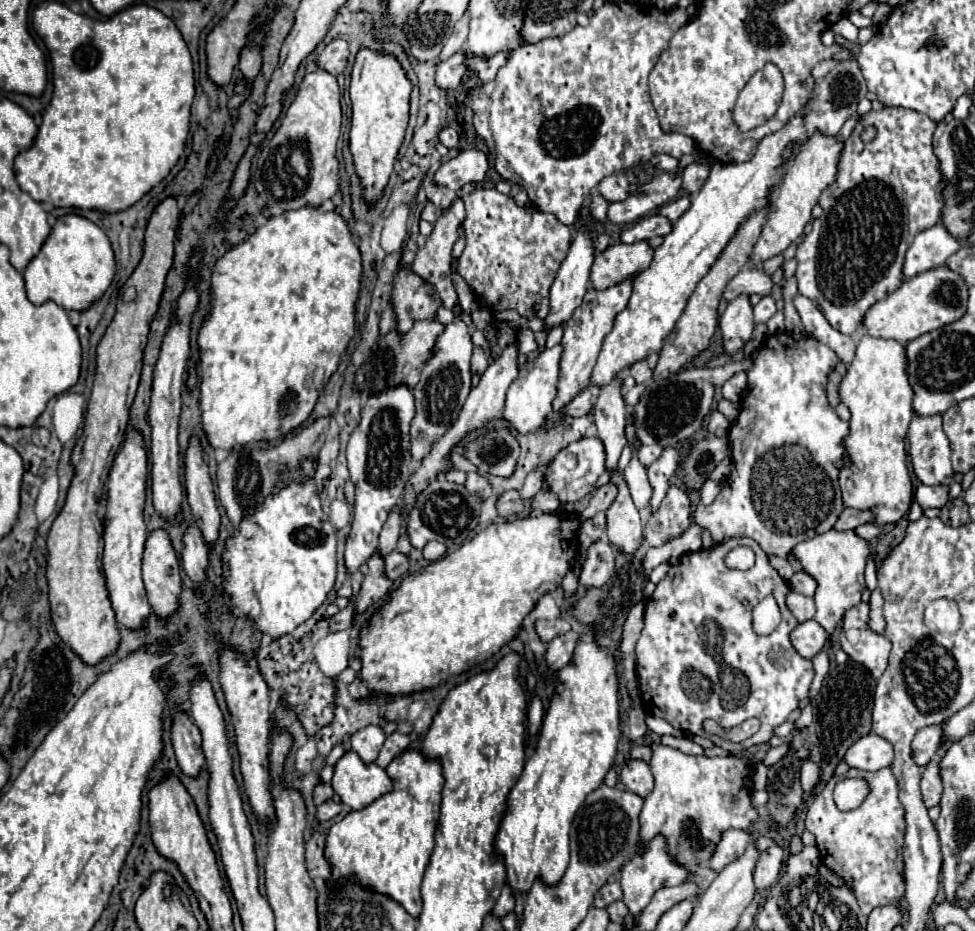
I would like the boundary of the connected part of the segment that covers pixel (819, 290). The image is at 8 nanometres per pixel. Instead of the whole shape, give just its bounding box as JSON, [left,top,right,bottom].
[795,108,947,334]

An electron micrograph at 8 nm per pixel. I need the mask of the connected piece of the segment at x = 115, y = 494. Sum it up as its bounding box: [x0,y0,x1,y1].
[103,432,151,630]

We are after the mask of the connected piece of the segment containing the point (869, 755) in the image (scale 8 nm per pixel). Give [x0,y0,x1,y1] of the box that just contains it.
[845,734,893,772]

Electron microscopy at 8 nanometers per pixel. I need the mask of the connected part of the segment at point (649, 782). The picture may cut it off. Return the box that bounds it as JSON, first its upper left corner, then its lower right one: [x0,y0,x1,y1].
[619,760,653,798]

